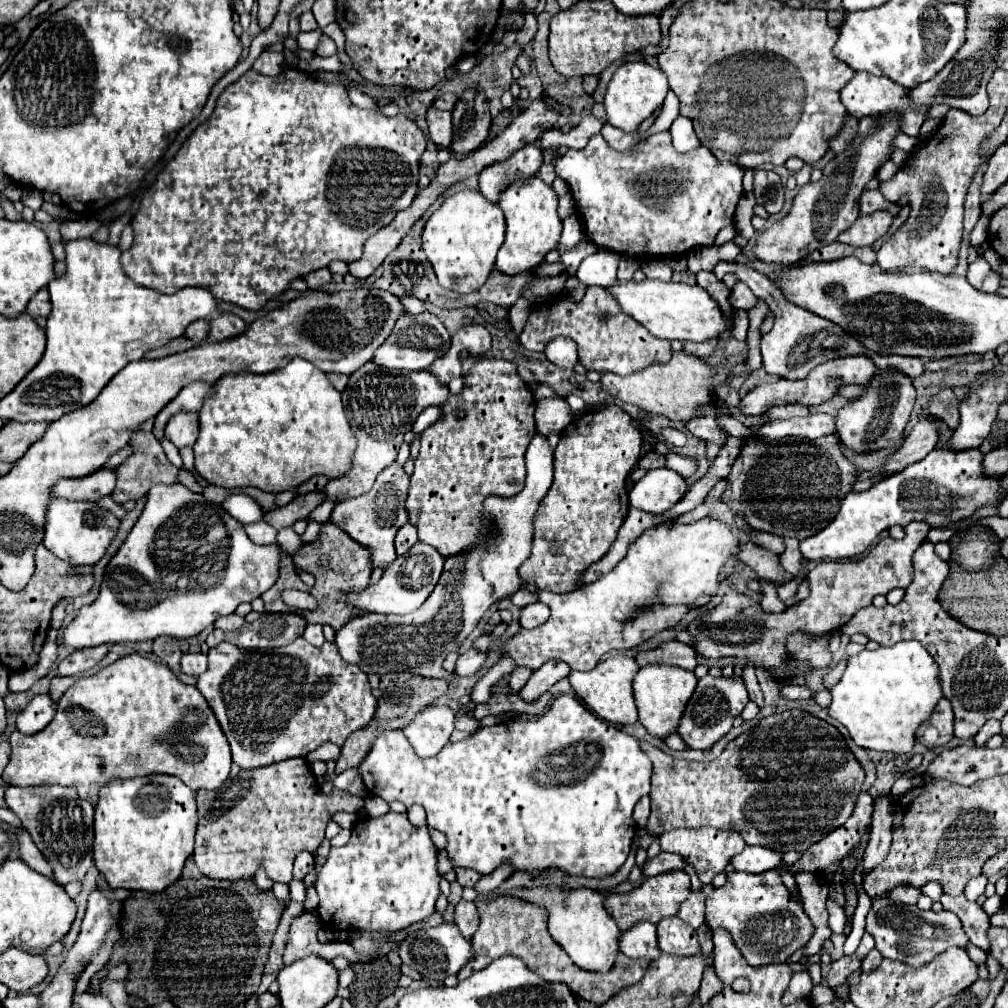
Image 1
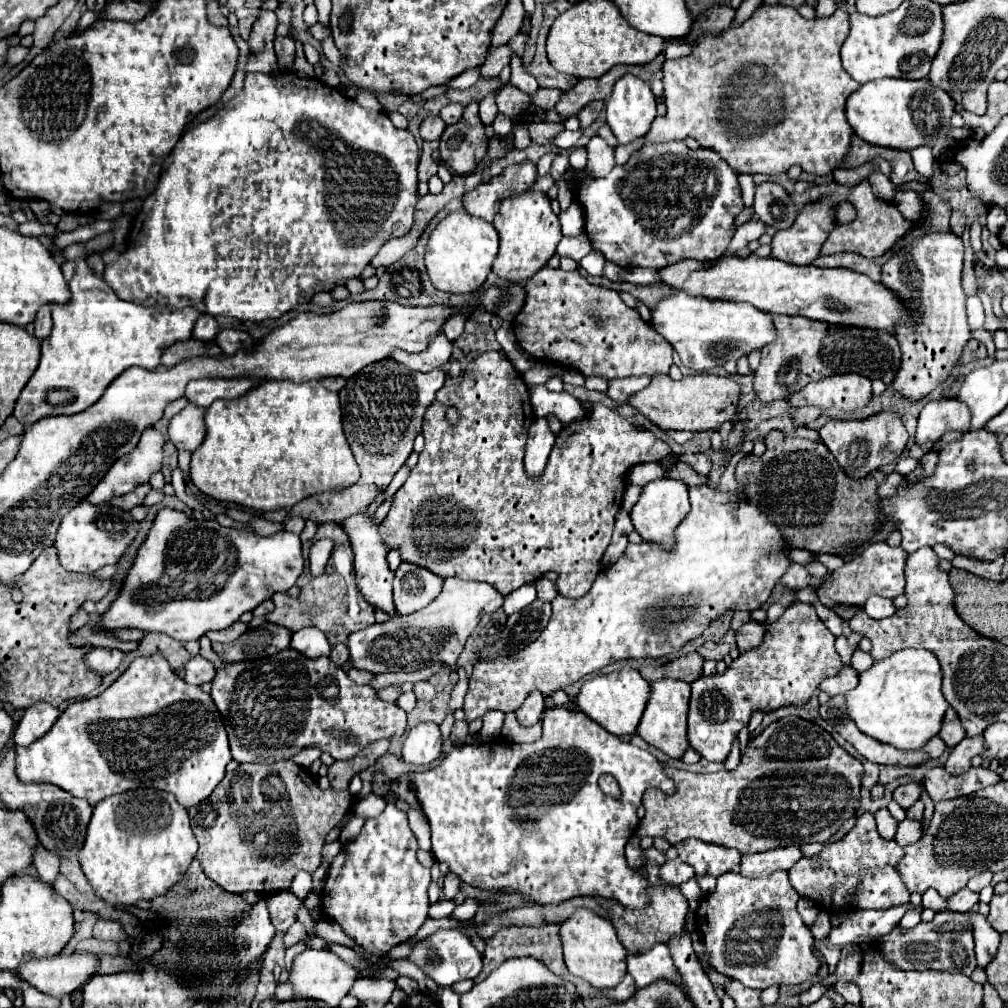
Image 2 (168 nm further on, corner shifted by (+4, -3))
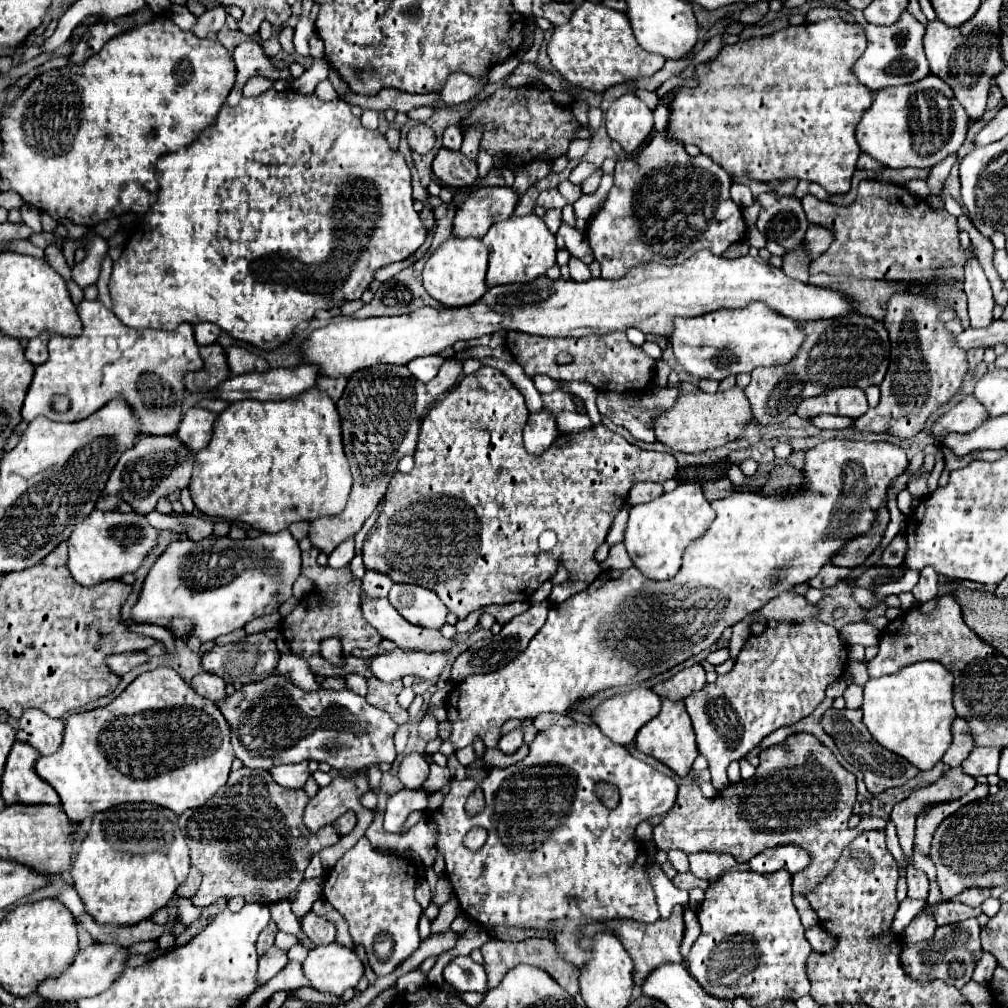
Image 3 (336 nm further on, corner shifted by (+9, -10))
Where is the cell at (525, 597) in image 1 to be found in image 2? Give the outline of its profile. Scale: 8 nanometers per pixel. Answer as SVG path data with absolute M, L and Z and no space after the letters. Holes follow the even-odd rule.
M546 578L536 580L536 588L538 588L538 600L544 600L544 602L550 602L558 594L554 582L550 582Z

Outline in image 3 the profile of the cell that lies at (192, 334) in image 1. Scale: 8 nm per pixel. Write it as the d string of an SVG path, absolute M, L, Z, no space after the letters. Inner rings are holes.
M199 323L195 325L195 339L199 345L211 345L217 341L219 337L219 327L215 327L215 323Z

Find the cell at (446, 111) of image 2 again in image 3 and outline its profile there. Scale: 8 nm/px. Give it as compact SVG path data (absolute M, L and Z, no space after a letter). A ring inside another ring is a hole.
M457 125L445 129L445 133L443 133L443 147L451 149L451 151L459 151L461 149L461 141L463 141L463 135L461 135L461 129Z

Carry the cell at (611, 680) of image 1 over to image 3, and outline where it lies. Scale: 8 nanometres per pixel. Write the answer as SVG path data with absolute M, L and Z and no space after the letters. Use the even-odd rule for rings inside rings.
M647 687L615 695L593 711L593 721L615 743L629 745L637 731L661 711L661 697Z

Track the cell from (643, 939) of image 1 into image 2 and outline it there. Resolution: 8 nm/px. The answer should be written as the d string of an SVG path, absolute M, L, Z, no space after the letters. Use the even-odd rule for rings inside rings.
M656 944L648 952L628 954L626 962L628 962L628 972L632 974L638 988L644 988L650 982L660 980L660 978L674 980L676 984L680 984L684 988L674 964L672 964L672 958L670 958L666 944Z

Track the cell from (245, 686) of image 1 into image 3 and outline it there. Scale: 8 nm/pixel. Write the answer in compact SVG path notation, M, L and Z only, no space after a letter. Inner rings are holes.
M271 675L263 681L249 683L241 691L235 691L221 705L221 713L231 725L231 743L235 749L235 757L243 761L249 769L265 769L269 771L281 763L299 763L299 761L325 761L333 769L367 769L375 763L393 763L397 759L393 735L397 731L397 723L383 709L375 709L365 701L365 697L341 689L341 691L325 691L305 693L297 689L289 679L281 675Z

